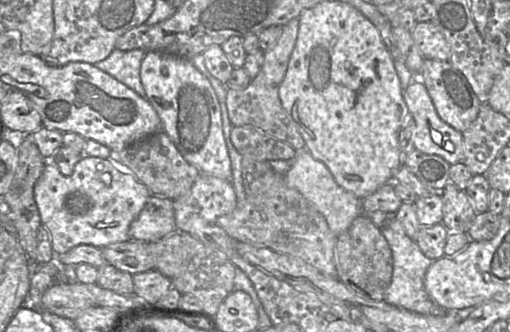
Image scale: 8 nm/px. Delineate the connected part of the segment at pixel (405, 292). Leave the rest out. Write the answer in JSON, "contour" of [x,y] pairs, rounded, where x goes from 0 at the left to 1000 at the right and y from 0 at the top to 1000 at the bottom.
{"contour":[[[729,636],[714,645],[718,645],[729,669],[745,687],[747,702],[757,717],[769,756],[769,843],[755,880],[751,904],[767,919],[822,946],[863,952],[876,943],[873,931],[847,907],[833,870],[833,828],[849,783],[839,777],[825,756],[820,735],[798,708],[788,669],[778,654],[778,645],[773,639],[751,636]]]}

